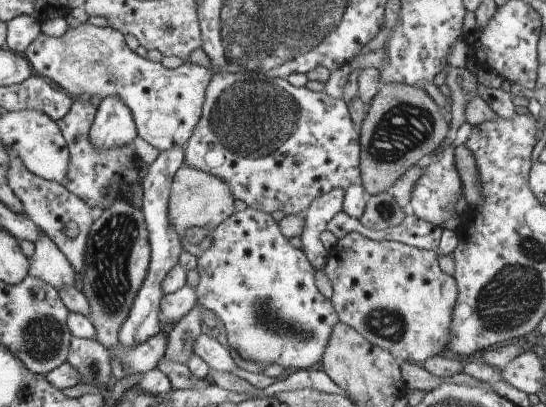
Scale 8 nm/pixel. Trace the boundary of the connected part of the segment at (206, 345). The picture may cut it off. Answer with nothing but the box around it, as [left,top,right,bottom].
[192,332,237,374]

